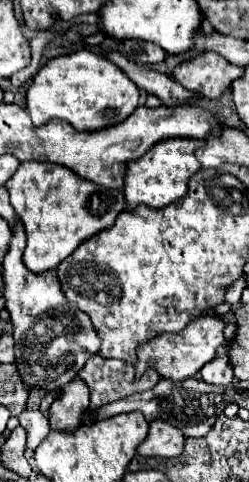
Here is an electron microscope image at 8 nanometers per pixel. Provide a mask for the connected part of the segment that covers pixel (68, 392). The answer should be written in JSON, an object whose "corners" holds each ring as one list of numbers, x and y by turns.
{"corners":[[77,376,71,382,67,382,59,396,55,396,51,404,51,428,57,430,75,430,79,426,81,414,89,408,89,388,87,384]]}

